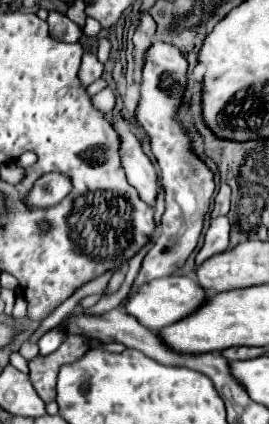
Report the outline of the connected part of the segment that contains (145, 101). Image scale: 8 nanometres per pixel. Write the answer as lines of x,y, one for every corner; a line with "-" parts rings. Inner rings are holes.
154,41
150,49
146,51
146,61
142,67
142,81
140,81
140,101
136,109
136,119
150,135
152,155
158,161
162,185
166,191
166,211
160,221
160,233
154,239
152,249
146,253
140,273
130,289
130,293
136,293
138,287
148,283
150,279
160,279
166,275
172,275
178,271
188,255
196,249
198,237
202,233
204,215
210,205
210,197
214,193
214,175
212,171
192,155
190,141
184,135
180,123
174,121
176,107
180,105
182,91
186,87
186,59
174,45
166,45
160,41

